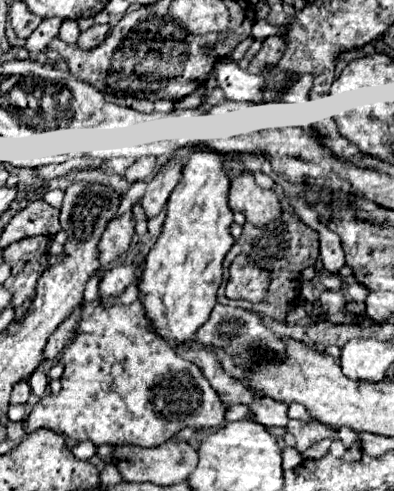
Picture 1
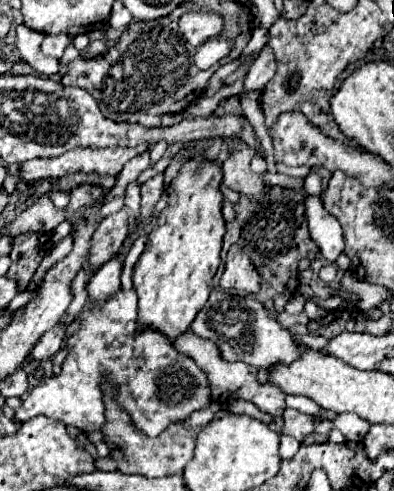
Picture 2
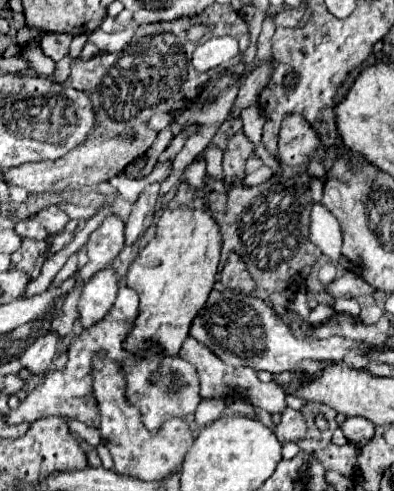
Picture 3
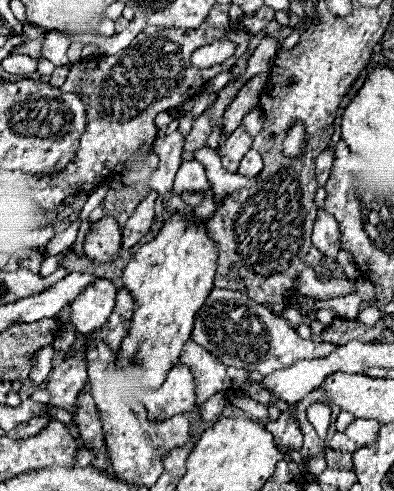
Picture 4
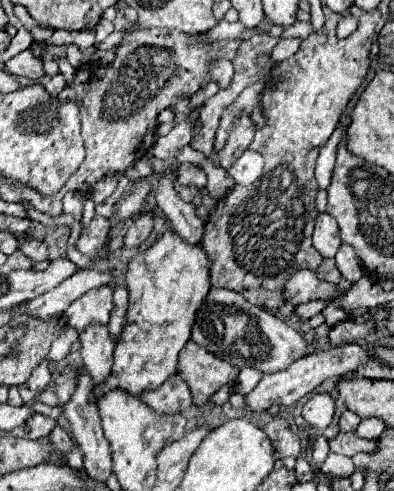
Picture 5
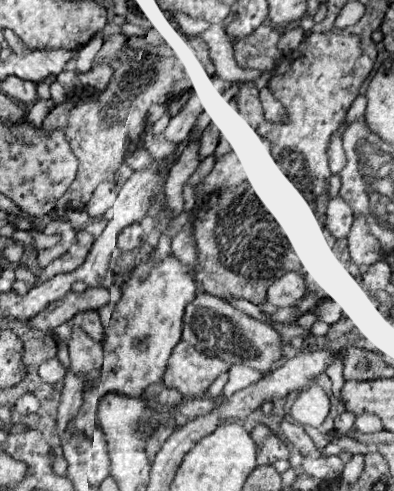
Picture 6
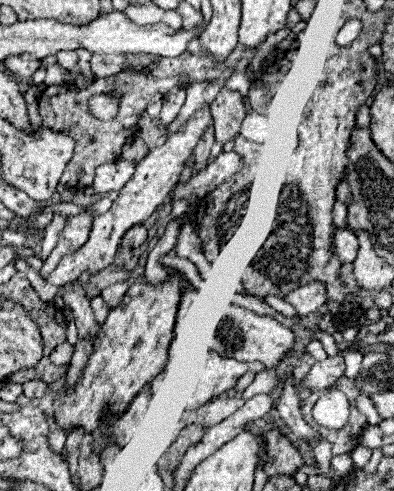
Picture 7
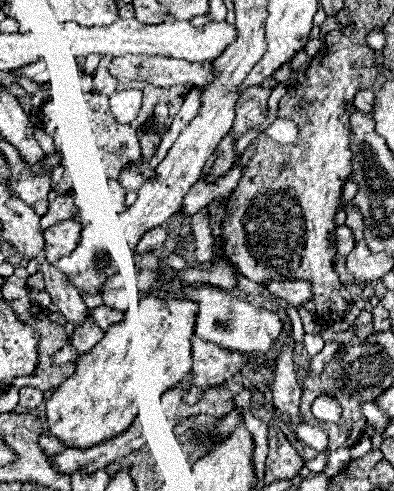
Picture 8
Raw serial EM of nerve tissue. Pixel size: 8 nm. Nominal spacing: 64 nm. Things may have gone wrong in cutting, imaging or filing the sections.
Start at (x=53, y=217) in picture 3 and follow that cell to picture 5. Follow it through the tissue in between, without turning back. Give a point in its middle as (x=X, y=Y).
(x=36, y=251)

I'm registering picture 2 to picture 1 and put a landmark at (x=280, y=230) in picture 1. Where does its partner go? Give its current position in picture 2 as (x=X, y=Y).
(x=279, y=215)

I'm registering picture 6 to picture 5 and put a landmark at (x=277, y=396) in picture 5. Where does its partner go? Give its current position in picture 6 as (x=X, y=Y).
(x=266, y=397)

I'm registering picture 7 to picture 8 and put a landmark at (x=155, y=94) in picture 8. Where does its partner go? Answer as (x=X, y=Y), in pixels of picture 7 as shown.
(x=137, y=94)

